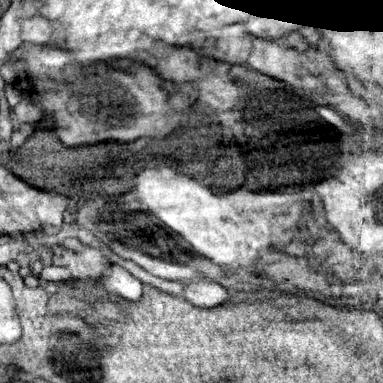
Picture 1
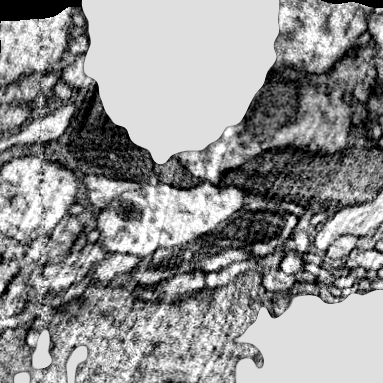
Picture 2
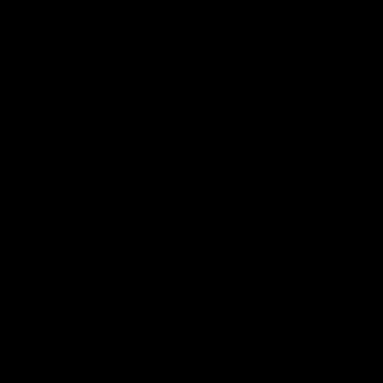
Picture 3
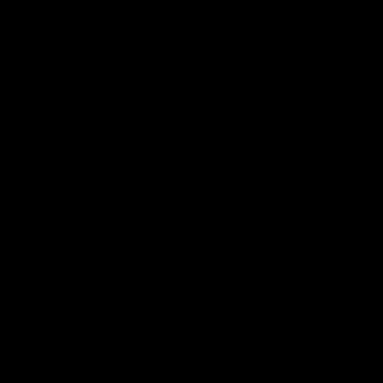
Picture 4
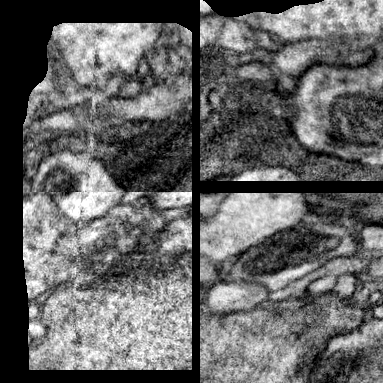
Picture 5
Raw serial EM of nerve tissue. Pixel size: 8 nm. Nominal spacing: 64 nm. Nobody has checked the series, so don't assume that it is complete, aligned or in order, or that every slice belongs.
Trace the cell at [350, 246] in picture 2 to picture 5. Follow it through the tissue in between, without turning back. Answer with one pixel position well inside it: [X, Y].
[376, 238]

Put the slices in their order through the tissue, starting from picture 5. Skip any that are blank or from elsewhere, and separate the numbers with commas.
5, 1, 2

